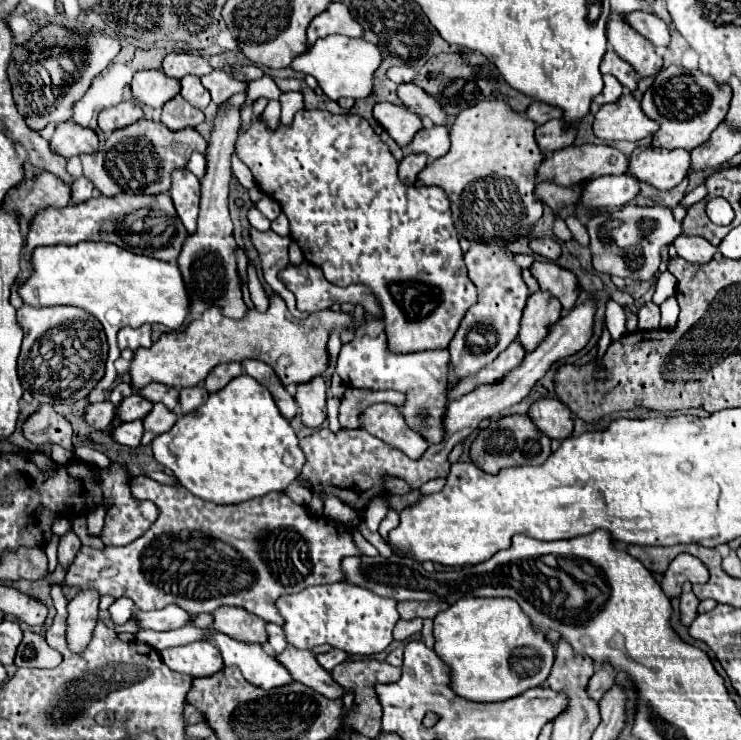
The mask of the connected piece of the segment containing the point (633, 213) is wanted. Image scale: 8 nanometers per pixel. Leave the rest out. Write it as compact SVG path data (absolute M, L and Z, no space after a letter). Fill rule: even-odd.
M627 204L621 210L615 212L605 212L605 214L597 214L587 222L587 232L591 238L591 256L593 256L593 268L597 272L605 272L611 276L619 276L619 278L633 278L633 280L651 280L657 274L659 262L661 262L661 248L667 244L673 244L673 240L677 236L681 236L681 222L677 222L673 218L673 212L665 206L651 206L651 208L643 208L643 206L633 206Z

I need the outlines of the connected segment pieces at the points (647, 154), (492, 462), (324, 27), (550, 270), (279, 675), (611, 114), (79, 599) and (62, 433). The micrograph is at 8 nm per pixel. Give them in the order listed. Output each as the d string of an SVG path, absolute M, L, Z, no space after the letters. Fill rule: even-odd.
M647 148L631 154L629 174L659 190L671 190L689 174L689 168L691 160L685 150Z
M511 414L491 422L485 430L479 430L469 450L471 462L481 470L485 470L487 474L497 474L501 468L509 466L541 464L547 460L549 454L551 454L551 440L525 414Z
M333 2L321 16L317 16L311 26L309 26L309 46L313 46L313 42L317 38L325 38L329 34L343 34L343 36L351 36L351 38L361 38L363 36L363 28L361 24L351 16L349 8L341 2Z
M537 260L531 266L531 274L537 278L541 290L551 292L553 296L557 296L557 300L561 300L565 310L571 310L575 306L575 300L579 296L579 286L577 286L577 276L571 270L565 270L555 262Z
M213 632L213 642L221 650L225 666L237 664L245 680L249 680L251 684L269 690L291 682L289 672L285 672L285 668L281 668L281 664L263 650L263 646L241 644L219 632Z
M623 92L617 102L601 106L593 122L593 134L607 142L637 142L641 138L653 136L657 130L659 124L645 116L641 104L631 92Z
M79 590L67 608L69 608L67 642L75 652L81 652L89 644L97 622L97 612L99 612L97 590Z
M43 404L31 418L25 420L23 434L33 444L59 444L65 450L73 450L69 420L57 414L49 404Z

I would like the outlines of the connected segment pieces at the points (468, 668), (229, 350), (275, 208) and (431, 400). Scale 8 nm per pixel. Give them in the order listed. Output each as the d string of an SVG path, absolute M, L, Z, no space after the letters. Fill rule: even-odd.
M463 596L435 616L435 652L451 666L453 690L473 702L501 702L541 686L555 662L555 646L509 598Z
M273 294L269 300L269 310L265 314L257 310L249 310L245 320L229 320L221 316L219 308L205 310L201 322L195 320L187 326L185 332L169 332L163 334L153 348L137 348L129 366L129 380L135 390L147 386L149 382L161 382L173 388L197 386L205 380L205 376L223 362L243 362L247 358L257 358L269 364L283 386L287 384L303 384L313 376L323 374L329 364L327 354L327 336L331 328L353 326L355 320L345 312L315 312L305 320L297 320L289 314L283 298ZM279 358L285 358L287 364L279 366Z
M263 196L263 198L257 202L257 208L259 208L259 212L265 214L269 220L275 220L275 218L281 214L279 204L277 204L273 198L269 198L269 196Z
M381 332L377 338L367 334L355 336L349 344L341 348L337 360L337 374L349 388L367 390L397 390L409 398L409 404L397 406L399 414L405 418L407 426L421 434L429 444L439 444L445 436L443 418L449 404L447 398L447 374L449 374L449 350L423 350L411 354L395 354L387 346L387 334ZM425 416L425 420L421 420Z

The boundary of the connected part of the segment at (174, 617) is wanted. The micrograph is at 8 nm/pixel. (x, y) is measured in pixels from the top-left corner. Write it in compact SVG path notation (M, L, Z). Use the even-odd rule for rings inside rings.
M175 604L167 606L167 608L161 608L161 610L137 610L131 620L137 622L139 630L175 630L175 628L181 628L185 624L189 624L191 616L177 608Z

